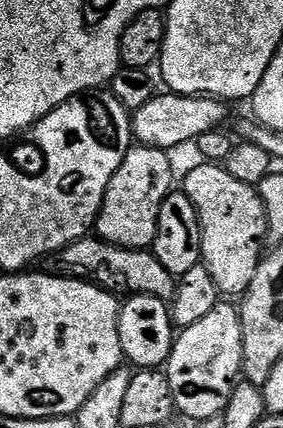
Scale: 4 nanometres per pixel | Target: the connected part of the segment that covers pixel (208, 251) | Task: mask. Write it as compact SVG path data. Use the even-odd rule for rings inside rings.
M198 163L186 177L184 192L196 207L202 228L201 264L216 279L219 294L227 293L230 299L241 298L256 275L256 267L264 256L262 241L267 240L264 203L257 188L232 179L221 164Z

